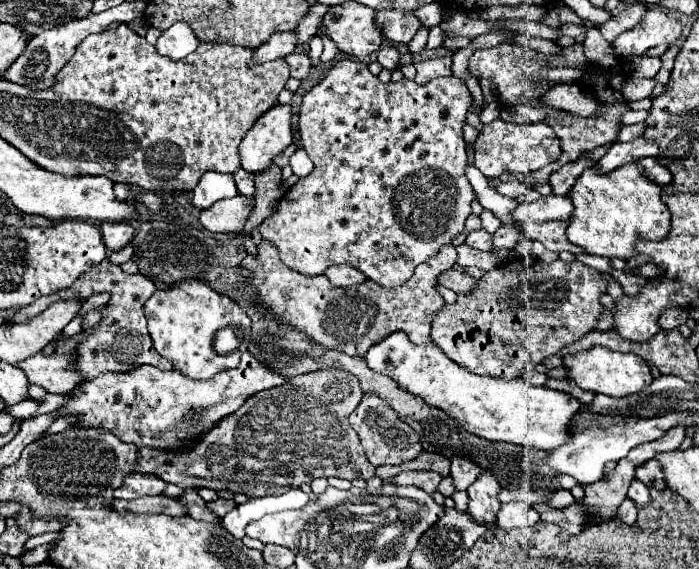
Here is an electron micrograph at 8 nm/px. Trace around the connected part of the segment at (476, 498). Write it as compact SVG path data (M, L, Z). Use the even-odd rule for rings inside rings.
M482 473L472 487L468 487L468 515L474 523L480 525L494 525L496 523L496 513L500 509L500 501L496 499L500 491L500 485L492 475Z

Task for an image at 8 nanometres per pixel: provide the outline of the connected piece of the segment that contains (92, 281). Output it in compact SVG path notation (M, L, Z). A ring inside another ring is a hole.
M104 259L98 265L94 265L72 287L68 287L68 289L64 289L60 293L44 295L36 303L20 309L20 313L16 313L12 321L28 321L30 317L38 315L40 311L44 311L50 303L54 303L58 299L68 299L68 297L88 299L90 295L102 293L102 291L112 293L112 299L108 301L108 311L106 311L104 319L100 321L100 325L96 325L96 327L92 327L92 331L80 333L80 335L76 335L76 337L68 339L68 341L60 341L56 345L56 351L60 351L60 353L76 353L78 367L86 375L86 381L94 379L100 373L130 371L132 367L140 367L140 365L146 365L146 363L154 365L154 367L158 367L162 371L172 369L168 359L164 359L162 355L158 355L154 351L152 339L150 339L148 329L146 329L146 317L144 317L144 311L142 311L142 305L146 303L148 295L152 295L156 291L154 283L148 277L144 277L142 273L136 273L136 275L124 273L118 265L110 263L108 259Z

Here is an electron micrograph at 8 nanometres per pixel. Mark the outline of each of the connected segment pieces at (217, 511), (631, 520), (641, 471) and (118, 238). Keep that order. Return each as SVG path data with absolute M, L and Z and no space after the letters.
M216 499L216 501L210 501L210 503L206 503L206 505L208 505L208 509L210 509L214 515L218 515L218 517L224 517L226 511L230 511L232 507L236 507L236 503L230 501L230 499Z
M624 499L618 507L618 517L624 525L633 526L636 524L638 518L638 509L634 503L630 503L630 499Z
M650 459L644 463L644 467L636 469L636 479L640 479L644 485L654 489L666 489L666 479L662 473L662 465L656 459Z
M102 225L102 239L108 251L120 251L126 247L134 237L134 227L132 225Z

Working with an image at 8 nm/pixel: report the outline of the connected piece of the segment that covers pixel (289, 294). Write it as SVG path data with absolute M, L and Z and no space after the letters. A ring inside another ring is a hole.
M262 241L258 247L258 257L246 257L246 271L252 273L250 279L238 271L230 271L208 285L220 295L228 295L228 289L242 293L246 303L260 309L264 315L274 315L280 325L290 325L304 333L310 343L320 345L324 351L342 351L350 357L364 357L372 345L380 343L396 331L406 333L412 343L432 343L430 325L434 315L444 305L442 295L436 291L438 277L456 265L456 257L456 249L448 245L442 253L416 267L412 279L396 289L384 289L370 279L352 287L336 287L324 275L304 277L292 271L282 263L278 251ZM248 281L252 289L250 293L244 289Z

